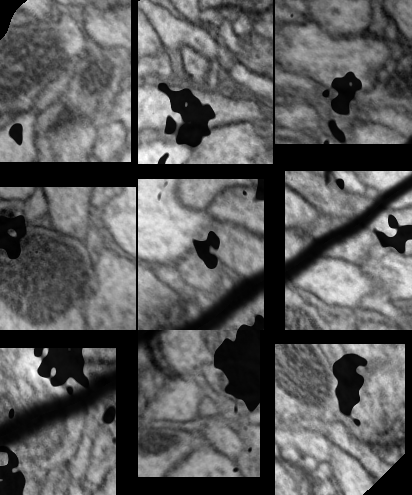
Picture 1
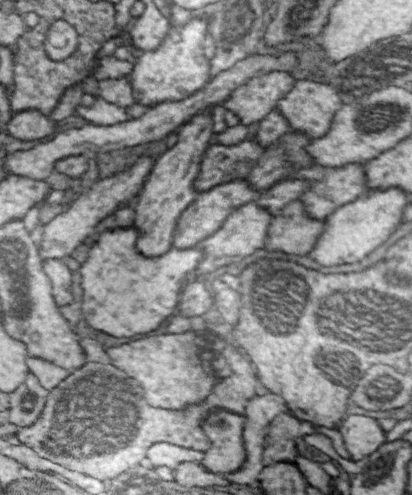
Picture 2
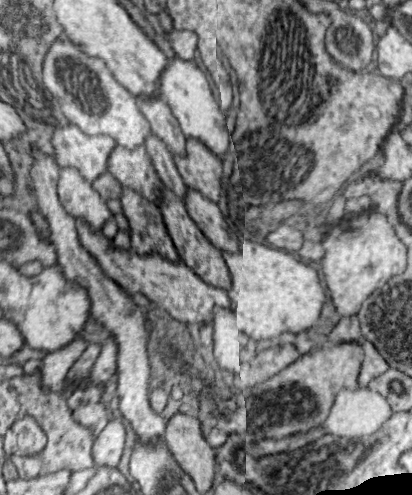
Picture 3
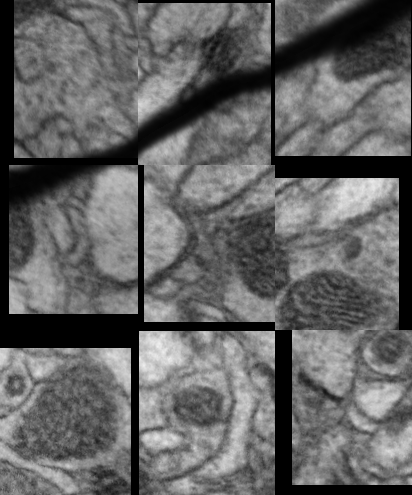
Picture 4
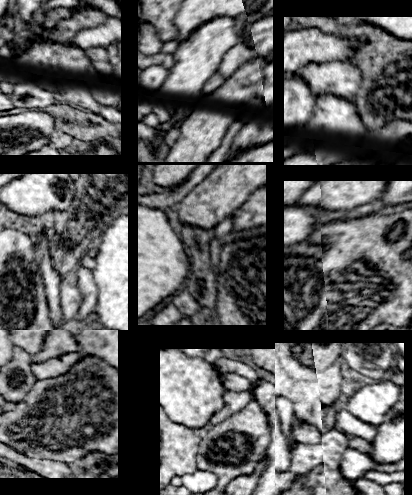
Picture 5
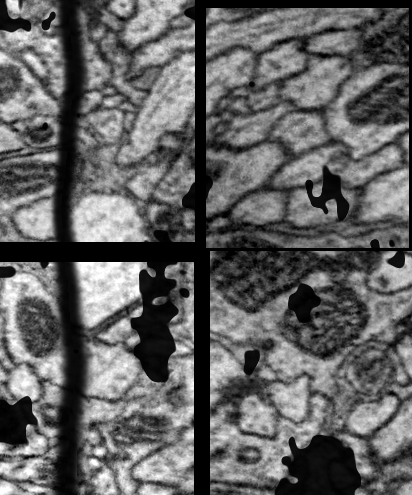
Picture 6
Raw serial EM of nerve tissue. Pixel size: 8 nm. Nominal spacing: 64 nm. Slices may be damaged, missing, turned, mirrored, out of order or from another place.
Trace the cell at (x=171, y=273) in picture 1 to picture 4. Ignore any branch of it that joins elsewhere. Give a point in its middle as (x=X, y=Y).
(x=167, y=288)

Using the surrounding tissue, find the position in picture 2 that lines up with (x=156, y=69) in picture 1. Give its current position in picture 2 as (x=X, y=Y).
(x=45, y=202)

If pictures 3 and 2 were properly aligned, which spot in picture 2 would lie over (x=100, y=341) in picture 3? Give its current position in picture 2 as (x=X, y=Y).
(x=138, y=110)

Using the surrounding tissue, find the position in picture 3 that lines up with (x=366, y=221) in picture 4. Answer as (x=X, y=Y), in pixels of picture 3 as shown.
(x=212, y=78)

